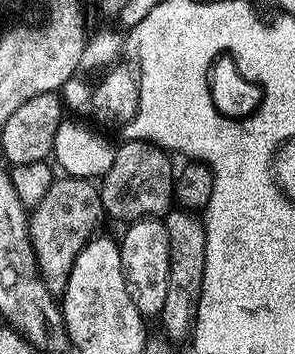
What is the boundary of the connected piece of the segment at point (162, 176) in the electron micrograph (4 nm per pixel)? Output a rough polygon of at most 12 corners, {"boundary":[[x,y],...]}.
{"boundary":[[150,140],[116,149],[98,183],[104,215],[162,219],[172,155]]}

